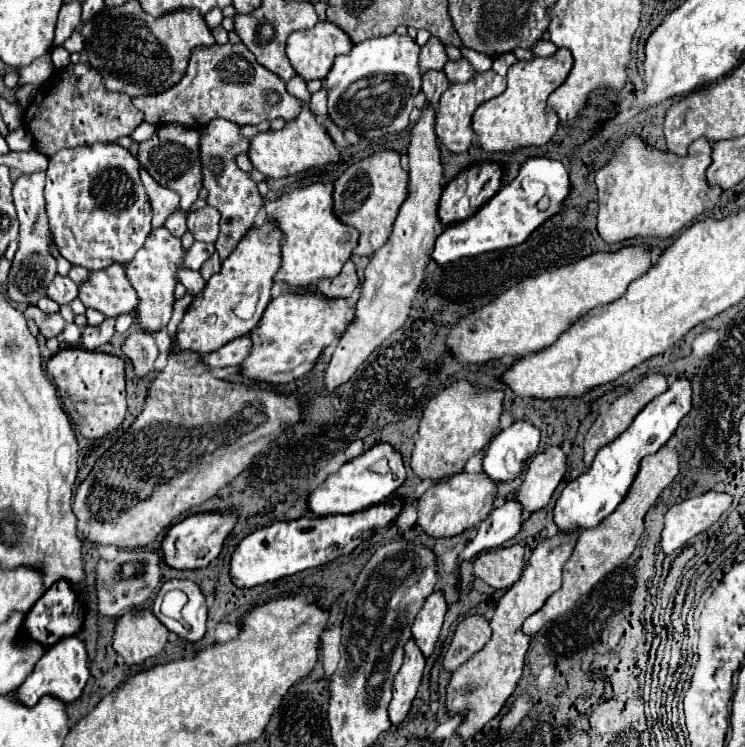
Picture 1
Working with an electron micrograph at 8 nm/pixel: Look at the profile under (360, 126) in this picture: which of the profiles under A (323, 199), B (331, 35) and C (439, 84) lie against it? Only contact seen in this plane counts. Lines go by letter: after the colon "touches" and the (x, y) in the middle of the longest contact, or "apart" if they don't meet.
A: apart
B: touches (335, 58)
C: touches (421, 82)

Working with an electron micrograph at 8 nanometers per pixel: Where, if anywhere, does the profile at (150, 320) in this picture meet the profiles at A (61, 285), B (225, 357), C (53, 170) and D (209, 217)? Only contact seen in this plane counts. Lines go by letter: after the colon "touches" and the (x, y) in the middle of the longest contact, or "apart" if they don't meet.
A: apart
B: apart
C: touches (139, 248)
D: touches (204, 241)

